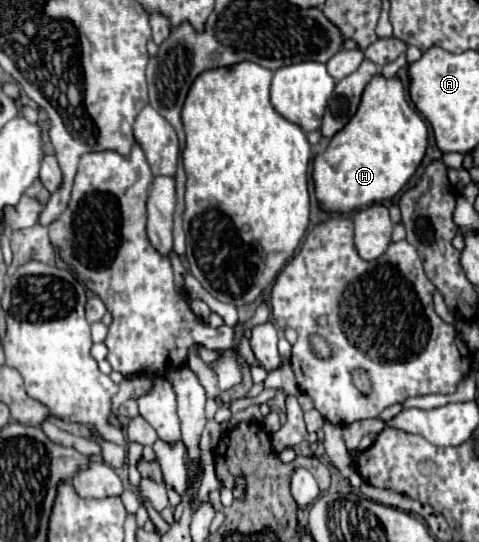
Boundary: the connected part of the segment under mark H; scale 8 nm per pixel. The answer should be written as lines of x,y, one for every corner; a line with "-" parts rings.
378,73
366,85
356,115
348,121
348,125
342,131
338,131
330,139
328,149
322,155
316,155
316,159
314,159
316,197
320,199
320,205
326,211
338,211
338,213
364,209
372,203
382,203
386,199
392,199
394,195
400,193
400,189
416,173
416,169
420,167
420,163
424,159
426,149
428,149
428,125
408,105
402,79
400,77
386,79

